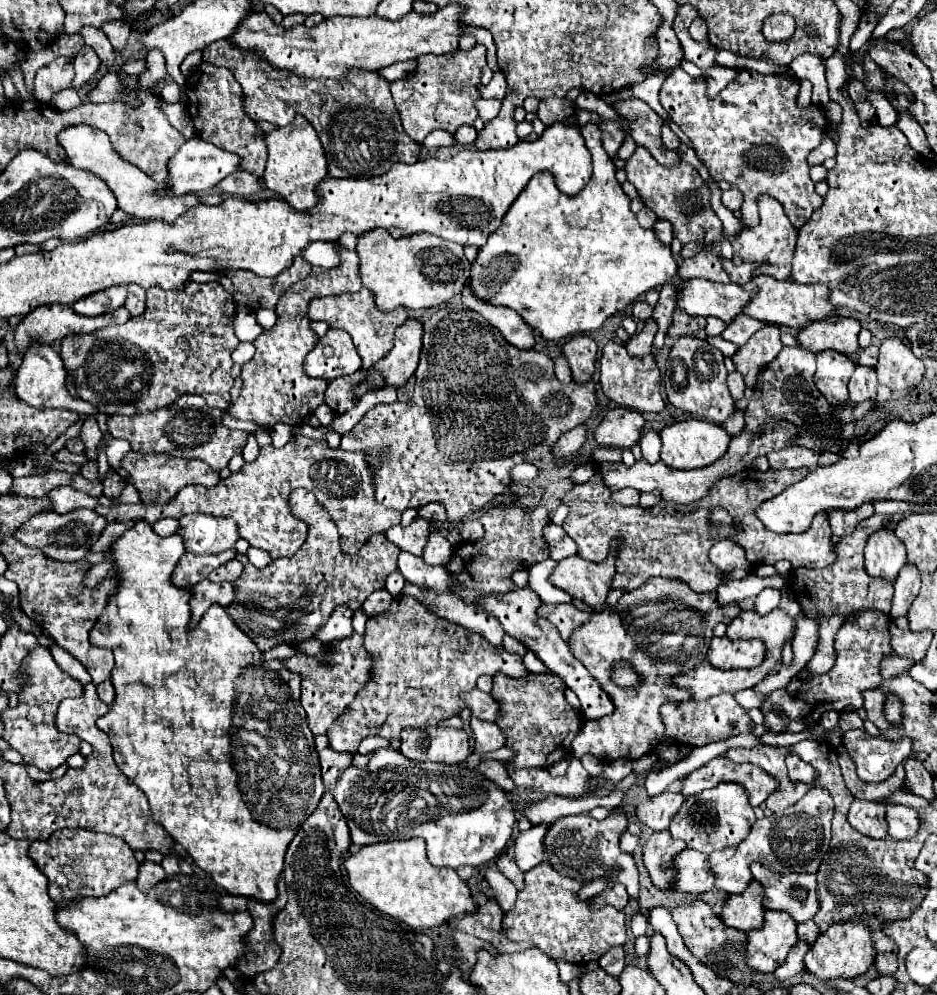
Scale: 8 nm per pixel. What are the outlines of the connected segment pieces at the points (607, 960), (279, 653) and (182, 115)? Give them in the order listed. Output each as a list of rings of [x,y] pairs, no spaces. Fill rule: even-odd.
[[[613,947],[613,951],[605,953],[601,959],[599,959],[599,967],[605,969],[607,973],[619,977],[623,967],[625,967],[625,951],[623,947]]]
[[[285,643],[285,645],[281,645],[281,647],[273,647],[273,649],[265,651],[265,653],[263,653],[263,661],[269,661],[269,659],[287,659],[287,657],[291,657],[291,655],[295,655],[295,653],[297,653],[297,651],[293,651],[293,645]]]
[[[161,99],[161,109],[165,111],[169,123],[179,129],[187,139],[193,137],[193,121],[189,119],[189,113],[185,111],[185,105],[183,103],[175,103],[175,105],[169,105]]]

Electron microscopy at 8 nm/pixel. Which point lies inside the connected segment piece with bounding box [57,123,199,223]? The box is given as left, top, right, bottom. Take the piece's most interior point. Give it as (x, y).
(137, 194)

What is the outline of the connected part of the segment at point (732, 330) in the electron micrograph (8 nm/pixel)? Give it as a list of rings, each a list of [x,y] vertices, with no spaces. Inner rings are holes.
[[[741,315],[737,317],[733,323],[729,323],[729,327],[723,331],[723,337],[727,341],[733,341],[737,345],[745,345],[749,341],[749,337],[753,333],[757,333],[761,327],[765,327],[767,323],[761,323],[749,315]]]

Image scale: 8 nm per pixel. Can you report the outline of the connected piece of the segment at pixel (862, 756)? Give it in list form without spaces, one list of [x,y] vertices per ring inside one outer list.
[[[851,729],[843,735],[843,747],[855,763],[857,777],[881,783],[893,775],[895,767],[911,755],[911,739],[898,741],[875,739],[863,729]]]

